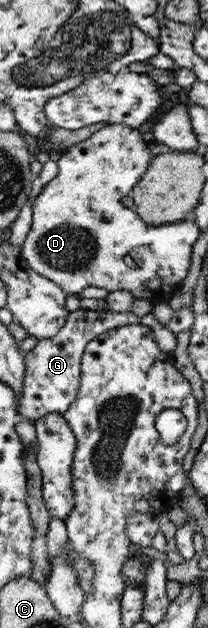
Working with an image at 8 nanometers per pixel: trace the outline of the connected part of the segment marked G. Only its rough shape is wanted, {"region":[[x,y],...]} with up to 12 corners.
{"region":[[131,310],[70,312],[27,352],[19,415],[64,415],[78,398],[82,358],[99,335],[149,327],[162,351],[176,334]]}

